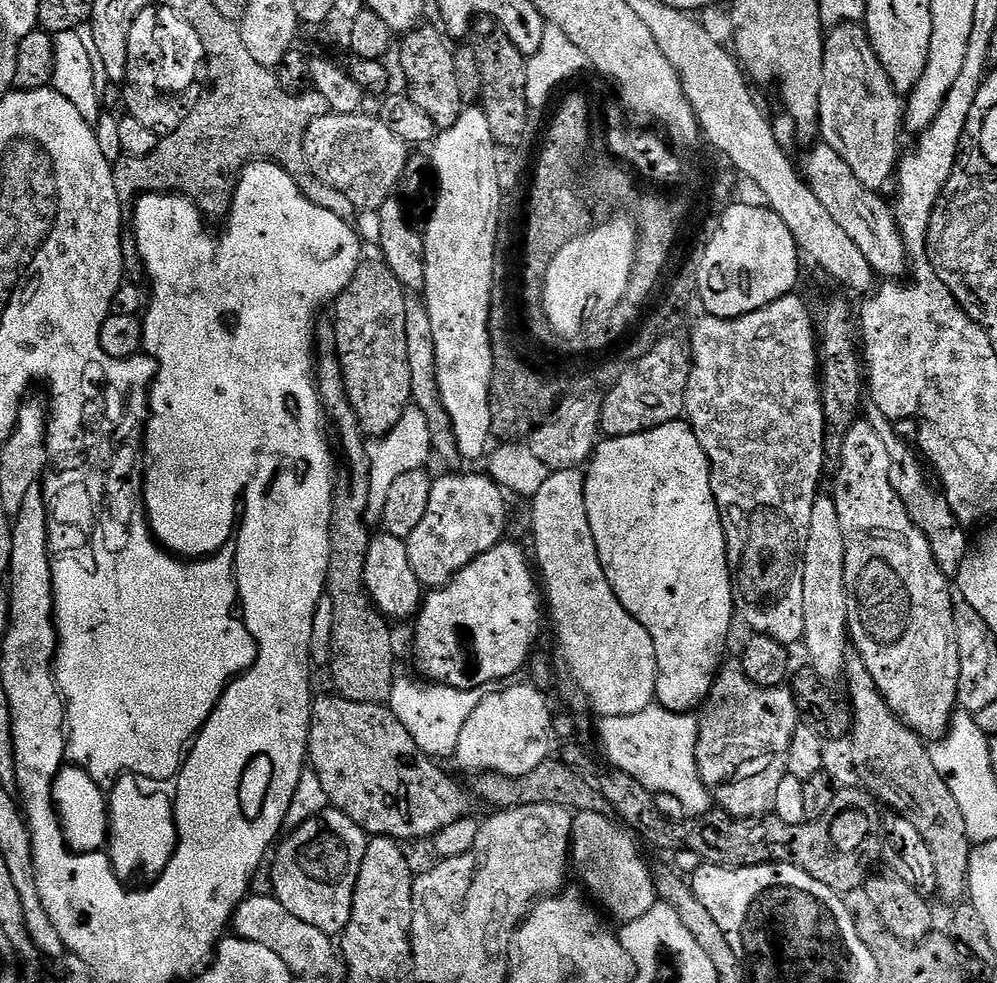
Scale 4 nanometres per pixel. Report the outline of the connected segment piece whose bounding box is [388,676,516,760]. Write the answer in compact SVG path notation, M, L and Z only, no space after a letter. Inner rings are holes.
M512 676L460 689L442 684L425 687L408 678L397 677L392 683L388 707L410 732L410 736L425 755L442 760L444 756L450 758L455 755L462 727L473 714L478 703L482 702L483 698L488 698L490 694L502 693L503 690L510 689L515 683L515 677Z

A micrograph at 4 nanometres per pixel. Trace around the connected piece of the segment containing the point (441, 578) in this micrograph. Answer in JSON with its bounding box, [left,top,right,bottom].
[406,474,508,590]

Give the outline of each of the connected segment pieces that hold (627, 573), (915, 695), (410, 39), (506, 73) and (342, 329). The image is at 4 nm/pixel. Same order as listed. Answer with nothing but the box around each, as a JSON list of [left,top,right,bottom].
[[584,422,734,714],[834,419,958,742],[398,26,462,130],[470,19,530,145],[335,262,412,438]]

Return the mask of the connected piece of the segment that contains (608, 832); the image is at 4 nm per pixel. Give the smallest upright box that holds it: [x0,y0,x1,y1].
[570,811,658,923]

